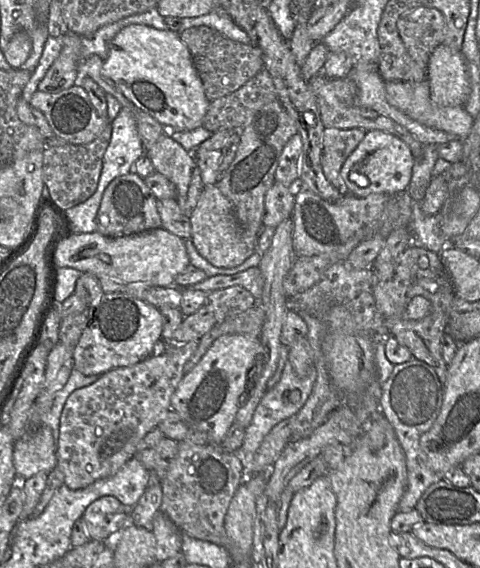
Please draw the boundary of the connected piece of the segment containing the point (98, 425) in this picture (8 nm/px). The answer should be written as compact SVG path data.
M199 340L190 341L133 366L111 370L68 397L60 416L57 466L48 473L47 486L29 518L38 517L61 486L83 489L114 476L136 456L138 443L158 427L170 409L171 397L183 379L185 364L197 350L198 343Z

